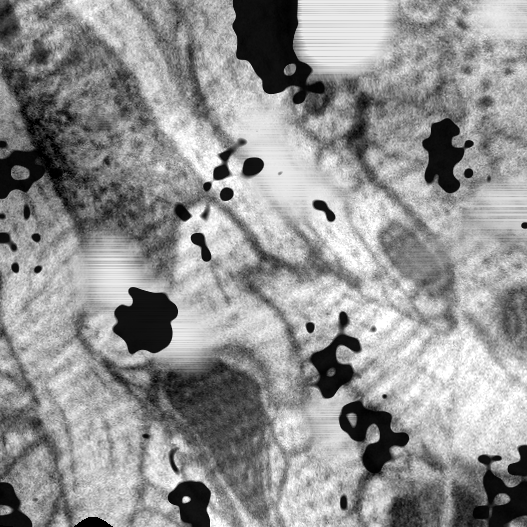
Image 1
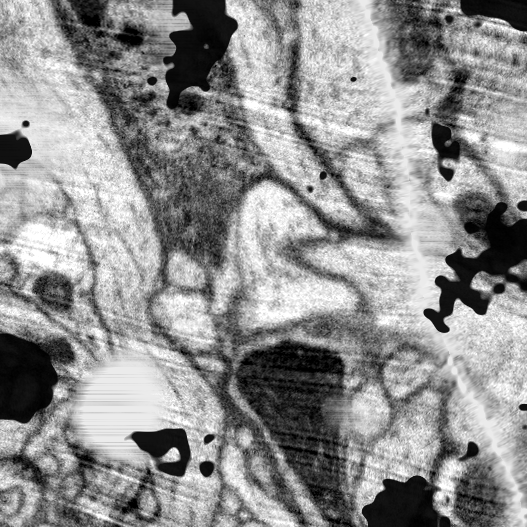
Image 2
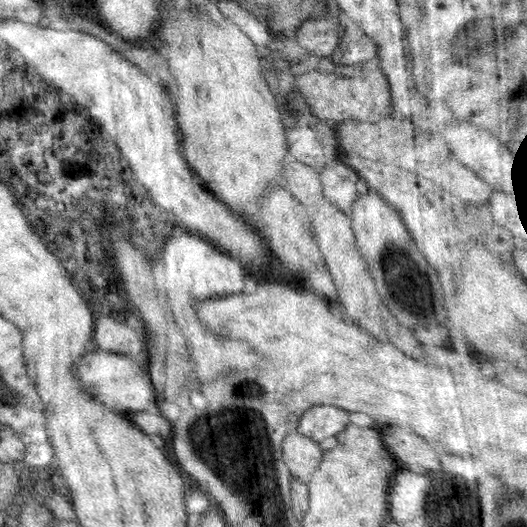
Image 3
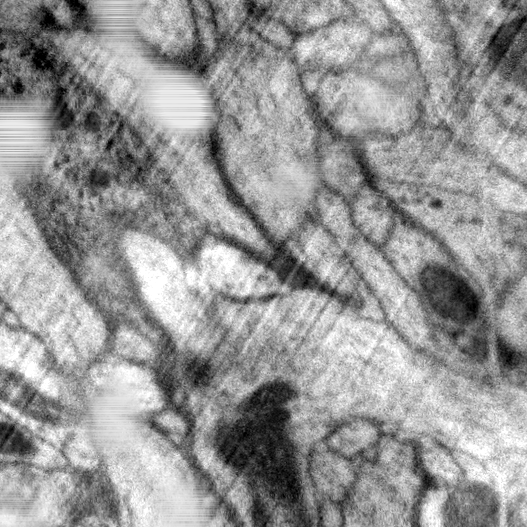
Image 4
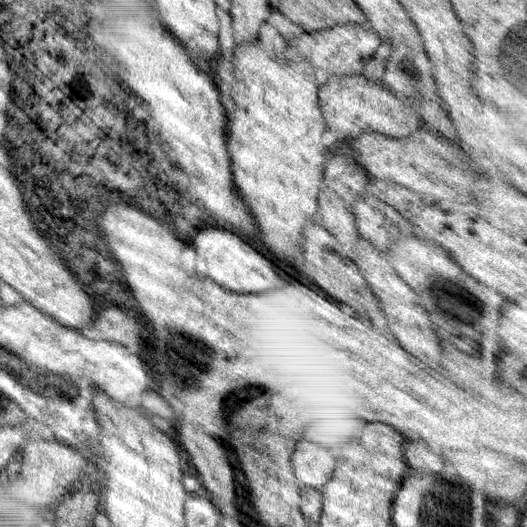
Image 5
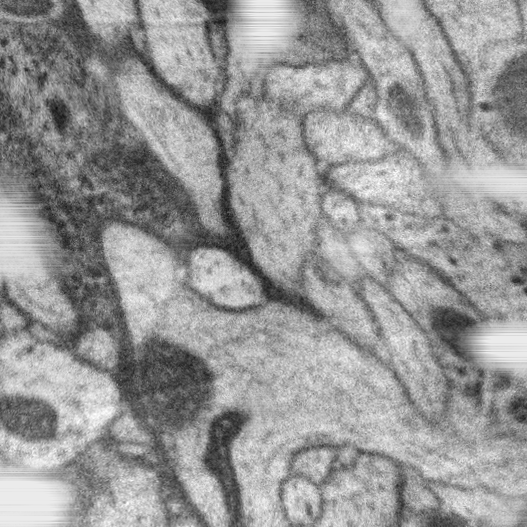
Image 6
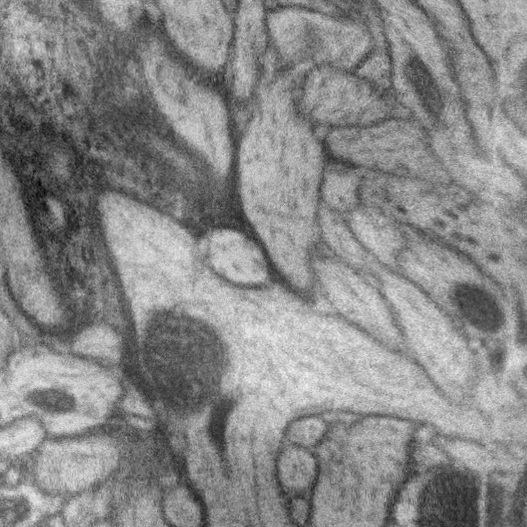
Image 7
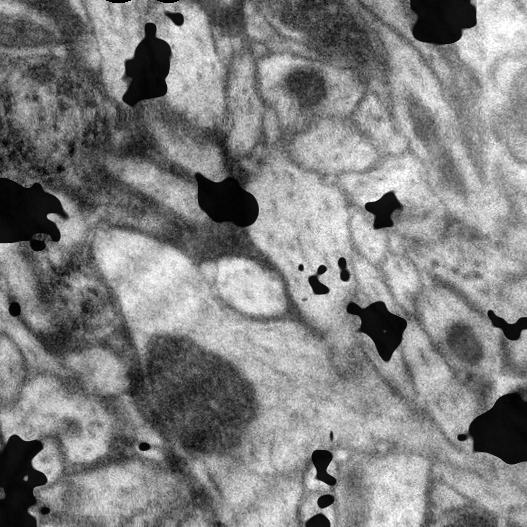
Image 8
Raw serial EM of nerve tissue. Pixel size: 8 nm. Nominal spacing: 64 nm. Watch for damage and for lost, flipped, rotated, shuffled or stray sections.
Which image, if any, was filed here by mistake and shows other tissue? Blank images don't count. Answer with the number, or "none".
none

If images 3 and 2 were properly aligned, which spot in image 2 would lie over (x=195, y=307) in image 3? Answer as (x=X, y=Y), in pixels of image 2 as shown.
(x=269, y=246)

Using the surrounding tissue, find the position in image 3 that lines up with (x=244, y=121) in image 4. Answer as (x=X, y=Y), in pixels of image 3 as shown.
(x=214, y=108)

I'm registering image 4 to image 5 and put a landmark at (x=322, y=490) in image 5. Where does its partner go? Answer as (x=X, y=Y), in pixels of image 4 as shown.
(x=341, y=506)

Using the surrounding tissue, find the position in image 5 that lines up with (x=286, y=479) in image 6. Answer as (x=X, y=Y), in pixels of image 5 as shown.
(x=291, y=450)

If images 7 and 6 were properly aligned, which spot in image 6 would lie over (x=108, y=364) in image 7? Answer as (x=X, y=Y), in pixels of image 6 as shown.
(x=96, y=375)

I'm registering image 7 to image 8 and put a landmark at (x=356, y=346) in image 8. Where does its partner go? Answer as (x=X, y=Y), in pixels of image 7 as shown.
(x=340, y=316)

